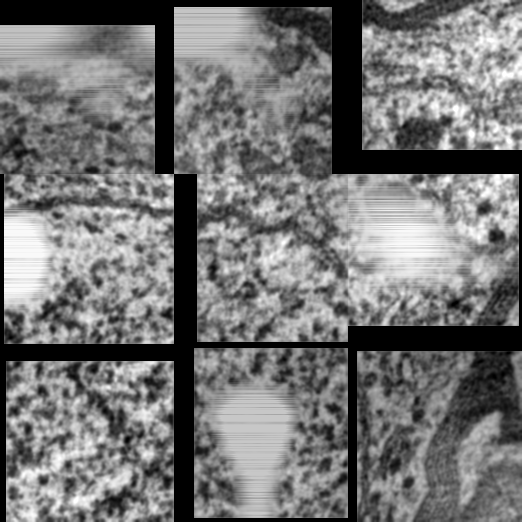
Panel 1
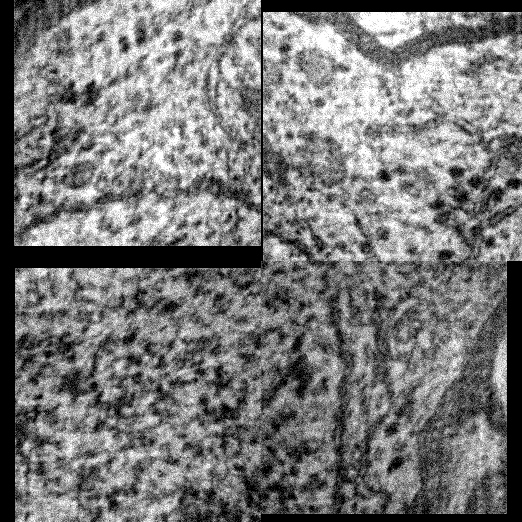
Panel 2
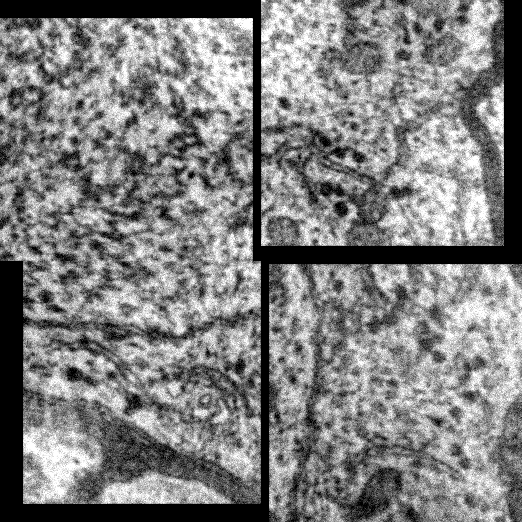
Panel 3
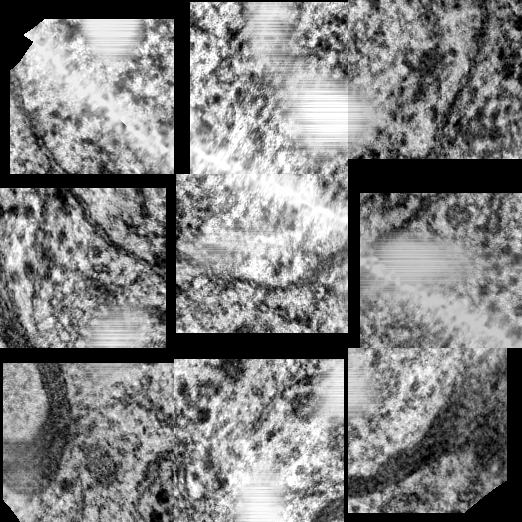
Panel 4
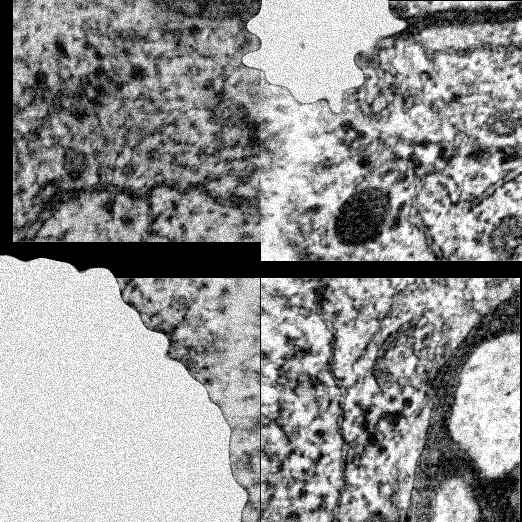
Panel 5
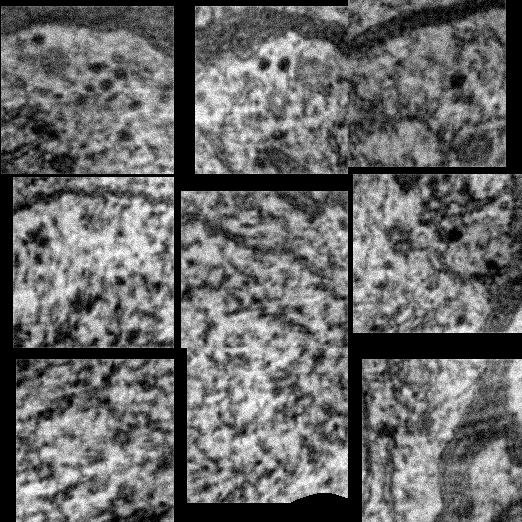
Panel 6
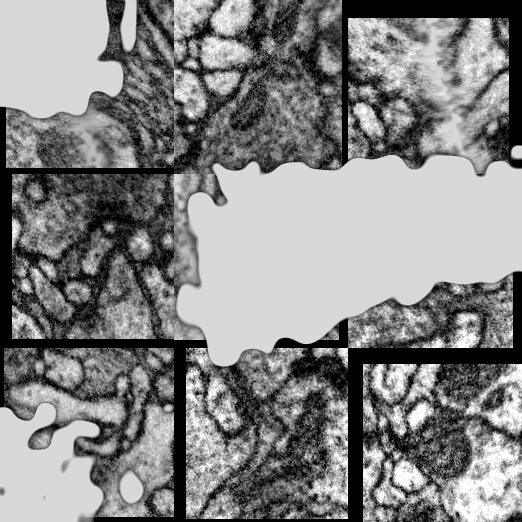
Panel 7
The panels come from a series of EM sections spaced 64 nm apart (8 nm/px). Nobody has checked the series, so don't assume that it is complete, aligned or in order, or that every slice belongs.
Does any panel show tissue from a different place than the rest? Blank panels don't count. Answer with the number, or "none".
7

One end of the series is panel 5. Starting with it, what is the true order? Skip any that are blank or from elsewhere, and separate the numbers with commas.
5, 4, 3, 2, 6, 1

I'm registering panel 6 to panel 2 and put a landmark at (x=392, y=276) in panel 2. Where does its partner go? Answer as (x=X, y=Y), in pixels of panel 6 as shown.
(x=396, y=286)

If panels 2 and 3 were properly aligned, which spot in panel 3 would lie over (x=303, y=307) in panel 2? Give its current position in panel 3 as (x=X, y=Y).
(x=229, y=293)

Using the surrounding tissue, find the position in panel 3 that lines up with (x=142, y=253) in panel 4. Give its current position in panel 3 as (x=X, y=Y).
(x=199, y=320)

